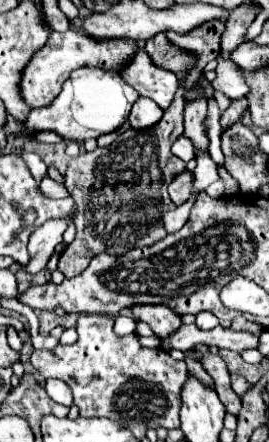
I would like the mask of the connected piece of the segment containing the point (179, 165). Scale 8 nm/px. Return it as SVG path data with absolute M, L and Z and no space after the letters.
M211 20L195 28L195 32L187 32L183 36L167 32L167 40L173 46L183 48L195 56L195 66L179 82L175 100L163 112L163 118L145 130L125 130L111 146L83 152L69 164L65 172L65 186L73 196L79 212L75 218L75 240L63 250L59 258L59 270L65 274L65 278L81 274L91 258L101 252L119 256L123 254L119 250L125 250L127 254L131 248L151 246L167 236L161 218L167 210L175 208L167 194L167 186L171 184L175 172L185 170L185 162L171 154L173 138L183 134L183 96L187 88L199 80L203 66L217 58L223 24L223 20Z

